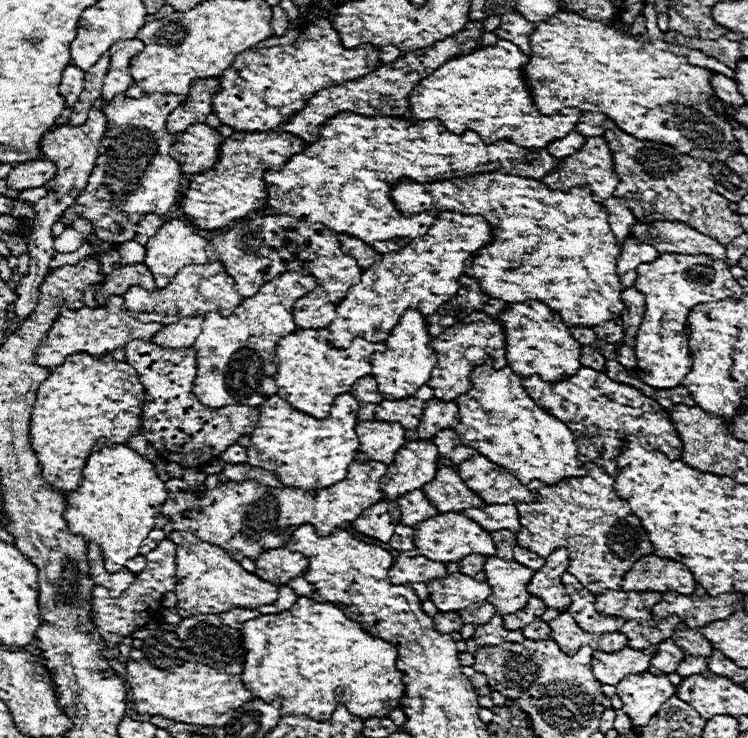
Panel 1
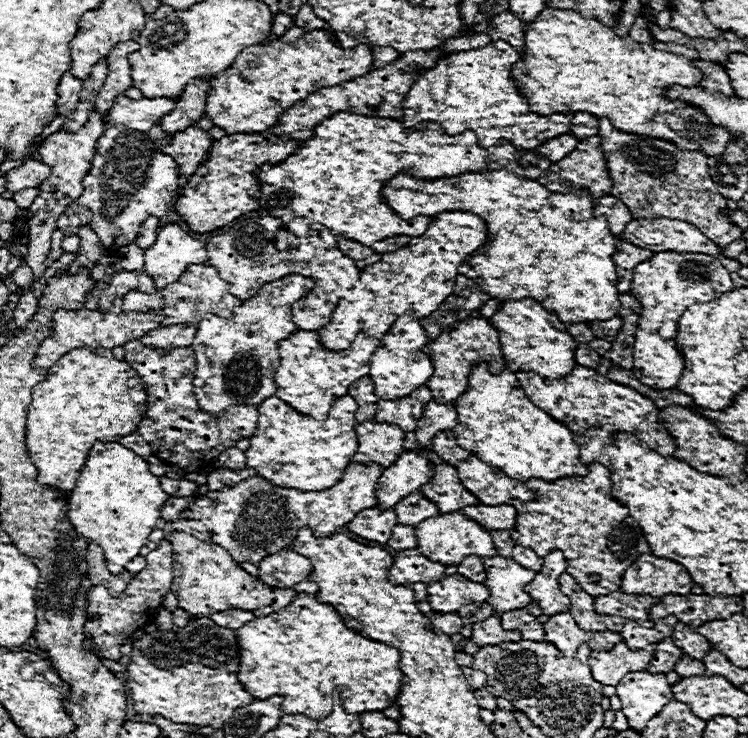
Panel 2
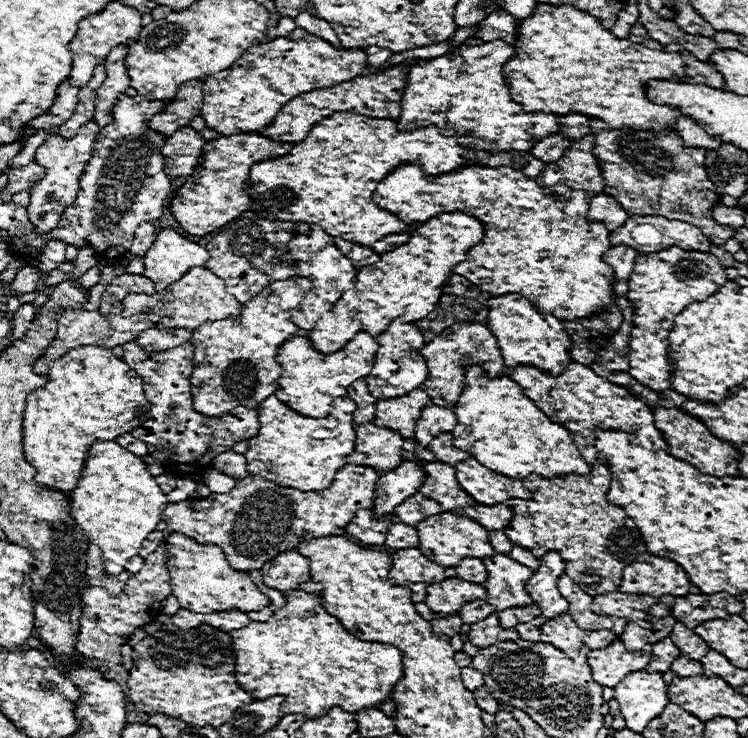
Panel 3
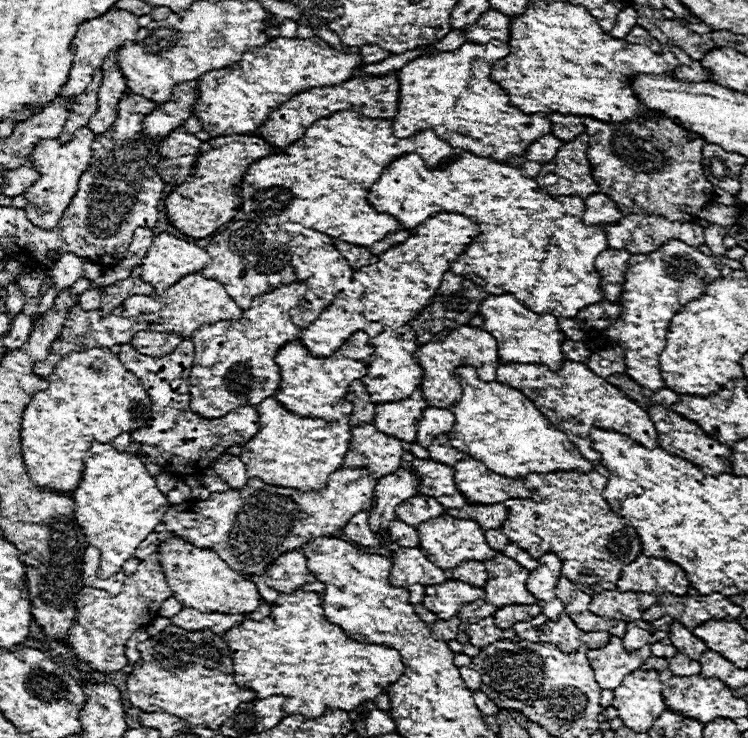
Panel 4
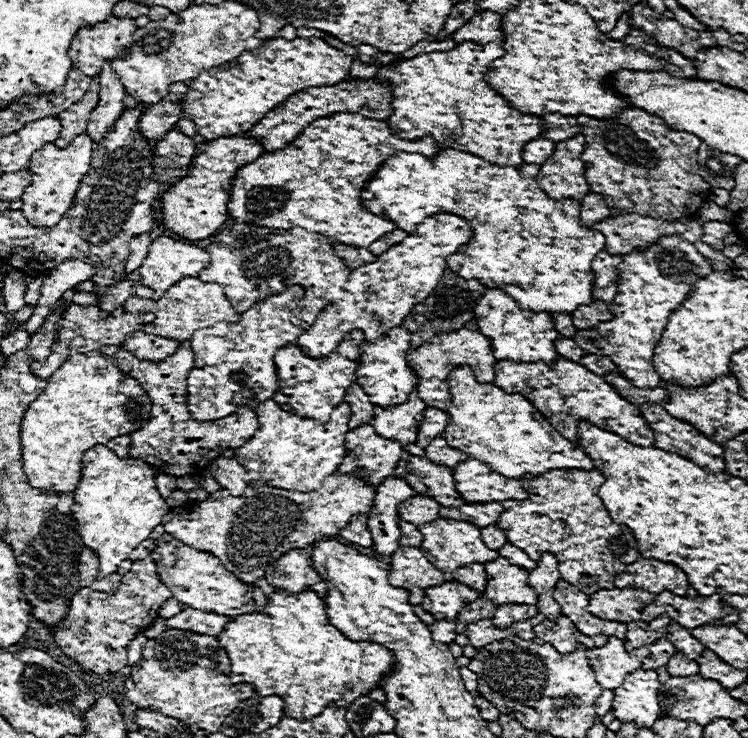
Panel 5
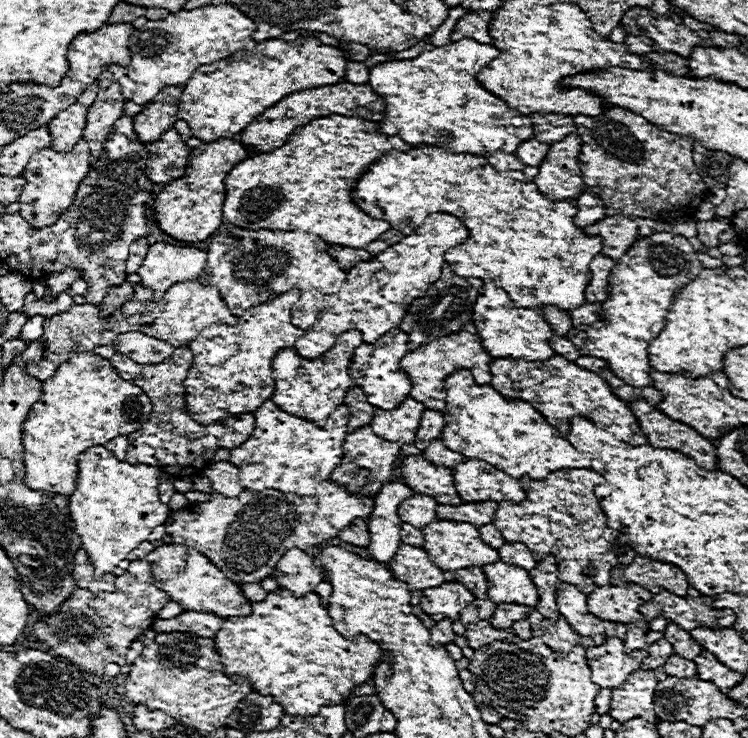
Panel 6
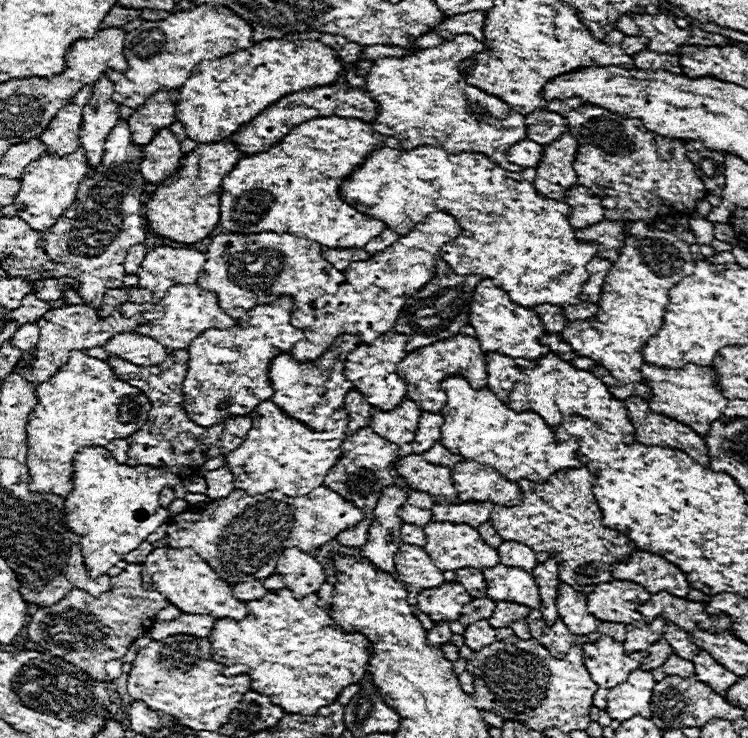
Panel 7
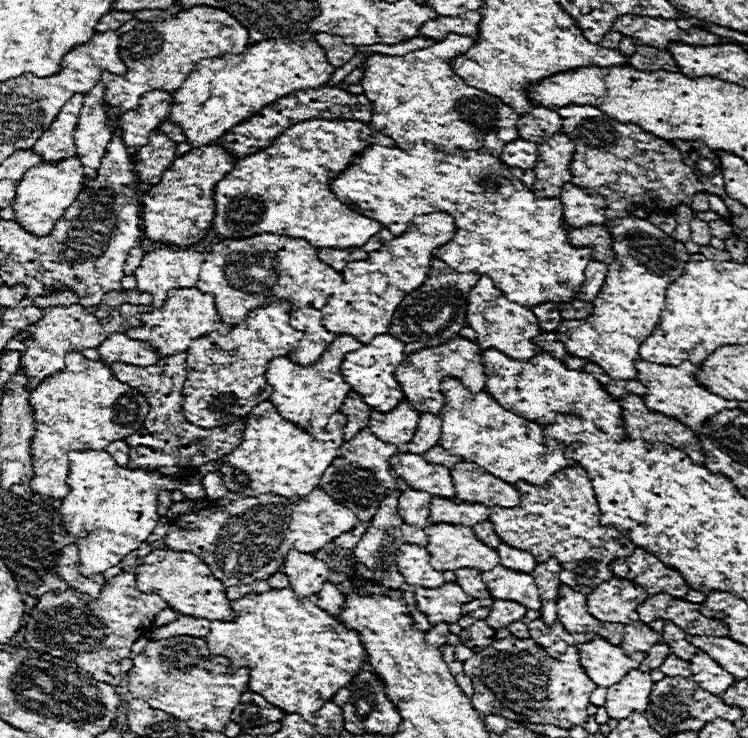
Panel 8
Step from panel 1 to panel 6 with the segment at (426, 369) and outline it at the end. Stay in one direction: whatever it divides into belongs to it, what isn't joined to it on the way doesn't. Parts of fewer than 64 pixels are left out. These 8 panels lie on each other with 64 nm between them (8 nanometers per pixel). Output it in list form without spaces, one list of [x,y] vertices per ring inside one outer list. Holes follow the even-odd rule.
[[[392,328],[388,330],[376,344],[362,344],[354,350],[352,356],[352,378],[356,378],[356,386],[360,386],[364,390],[364,394],[368,396],[368,402],[372,402],[372,406],[382,408],[382,410],[392,410],[396,406],[400,406],[412,388],[412,380],[410,376],[400,368],[400,360],[404,358],[404,354],[408,354],[408,334],[402,332],[400,328]]]

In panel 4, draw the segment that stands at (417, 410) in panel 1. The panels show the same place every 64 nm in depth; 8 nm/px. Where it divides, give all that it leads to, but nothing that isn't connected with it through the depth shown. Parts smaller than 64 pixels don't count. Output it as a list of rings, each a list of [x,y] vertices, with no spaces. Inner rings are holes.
[[[414,390],[400,402],[376,404],[376,418],[372,424],[384,434],[392,434],[404,442],[416,442],[416,424],[426,406],[428,402],[422,398],[422,392]]]

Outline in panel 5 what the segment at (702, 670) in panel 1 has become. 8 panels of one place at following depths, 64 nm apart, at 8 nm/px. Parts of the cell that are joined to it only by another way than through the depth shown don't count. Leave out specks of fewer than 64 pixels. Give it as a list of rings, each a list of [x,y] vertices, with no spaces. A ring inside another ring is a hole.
[[[676,652],[676,654],[668,660],[666,670],[668,670],[670,674],[698,674],[698,664],[696,664],[694,660],[686,658],[684,654]]]

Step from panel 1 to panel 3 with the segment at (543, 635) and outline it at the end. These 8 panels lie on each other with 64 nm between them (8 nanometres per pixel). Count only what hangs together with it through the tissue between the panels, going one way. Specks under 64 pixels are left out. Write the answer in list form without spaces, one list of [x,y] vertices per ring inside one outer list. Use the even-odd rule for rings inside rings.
[[[520,624],[516,626],[516,632],[520,634],[522,640],[528,640],[528,642],[540,642],[540,636],[542,636],[540,628],[534,624]]]

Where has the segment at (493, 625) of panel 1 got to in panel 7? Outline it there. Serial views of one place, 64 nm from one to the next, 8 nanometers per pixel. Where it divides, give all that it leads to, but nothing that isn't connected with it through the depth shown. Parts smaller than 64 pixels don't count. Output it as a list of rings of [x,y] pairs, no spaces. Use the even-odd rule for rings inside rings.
[[[480,620],[480,622],[474,622],[472,626],[468,626],[462,636],[466,638],[468,648],[480,650],[482,646],[488,646],[492,642],[498,642],[498,640],[512,636],[512,630],[510,628],[492,628],[488,622]]]

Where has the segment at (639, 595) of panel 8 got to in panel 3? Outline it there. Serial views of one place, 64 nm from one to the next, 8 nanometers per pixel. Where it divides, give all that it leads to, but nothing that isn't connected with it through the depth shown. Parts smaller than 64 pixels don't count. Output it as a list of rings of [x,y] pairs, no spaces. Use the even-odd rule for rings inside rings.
[[[608,592],[598,594],[592,600],[592,612],[600,616],[620,616],[626,620],[646,620],[646,612],[658,598],[646,594],[622,594],[622,592]]]

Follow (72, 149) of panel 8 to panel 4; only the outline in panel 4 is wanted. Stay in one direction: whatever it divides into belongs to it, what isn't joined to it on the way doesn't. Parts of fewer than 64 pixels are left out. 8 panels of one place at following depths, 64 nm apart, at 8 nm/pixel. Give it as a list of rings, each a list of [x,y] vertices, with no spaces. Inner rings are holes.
[[[102,68],[96,70],[90,86],[80,96],[76,96],[76,102],[72,104],[72,114],[68,116],[68,122],[64,124],[64,130],[62,130],[60,138],[58,138],[60,142],[72,140],[72,136],[74,136],[74,132],[78,128],[88,126],[92,114],[96,112],[96,100],[98,100],[98,88],[100,88],[100,84],[102,84]]]

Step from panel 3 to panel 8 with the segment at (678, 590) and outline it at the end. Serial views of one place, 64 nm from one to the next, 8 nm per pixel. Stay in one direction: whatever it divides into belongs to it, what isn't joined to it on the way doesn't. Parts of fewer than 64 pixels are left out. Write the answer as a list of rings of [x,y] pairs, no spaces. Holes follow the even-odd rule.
[[[636,548],[628,558],[620,558],[620,562],[612,562],[612,572],[616,578],[632,580],[642,586],[650,596],[658,592],[666,592],[674,598],[684,598],[690,590],[684,578],[670,566],[666,566],[654,554]]]

